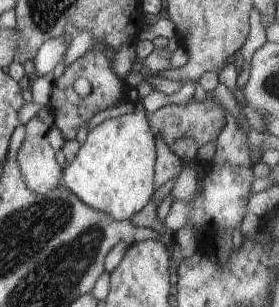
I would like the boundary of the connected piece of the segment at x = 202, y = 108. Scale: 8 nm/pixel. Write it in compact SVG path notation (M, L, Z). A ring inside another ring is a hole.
M207 96L200 102L192 97L185 105L164 105L154 112L145 112L145 118L153 137L161 135L167 146L174 143L176 138L188 137L194 141L197 147L200 147L205 143L215 143L215 139L225 124L225 113L225 109L218 102Z

